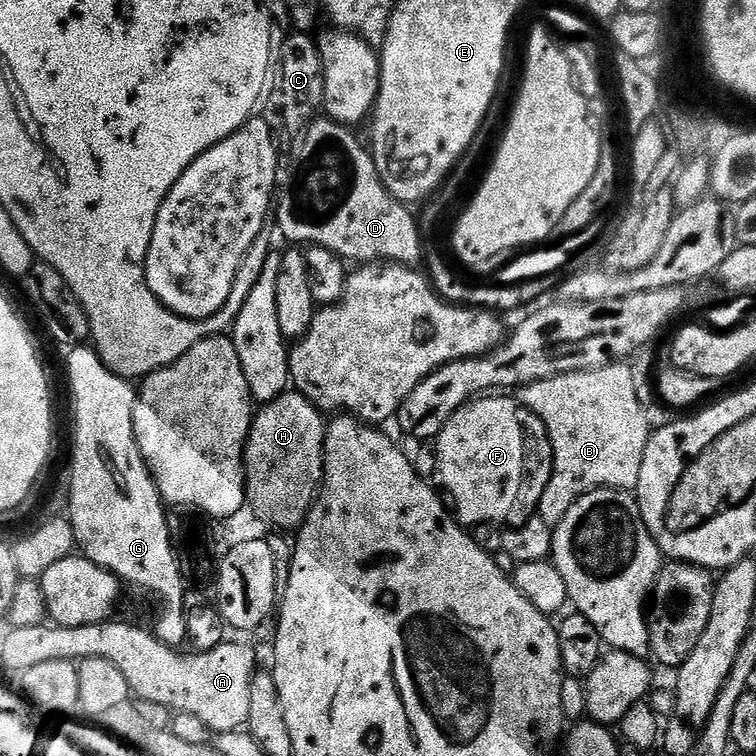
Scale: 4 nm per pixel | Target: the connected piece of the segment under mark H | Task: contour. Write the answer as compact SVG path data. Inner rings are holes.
M295 390L269 399L264 409L257 411L252 418L252 429L244 447L244 490L246 504L253 508L276 530L299 529L308 512L316 502L316 497L324 483L324 433L326 420L321 409Z

